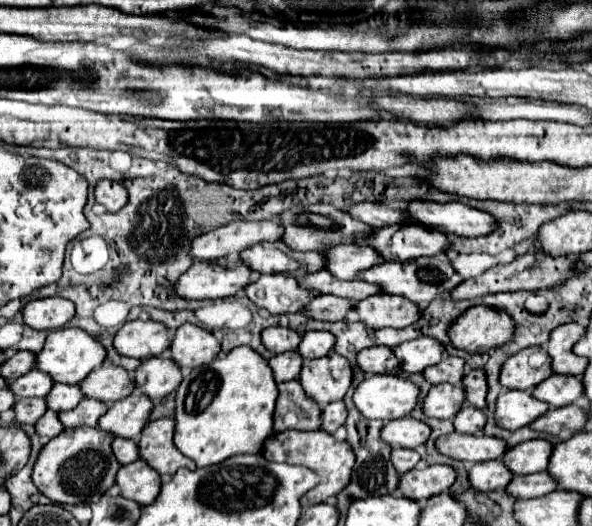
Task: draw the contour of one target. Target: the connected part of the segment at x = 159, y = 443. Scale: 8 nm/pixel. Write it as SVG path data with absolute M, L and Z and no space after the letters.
M156 419L144 427L138 443L140 457L160 475L174 475L182 467L196 469L194 463L190 463L190 459L186 459L178 447L174 447L172 435L174 419Z

